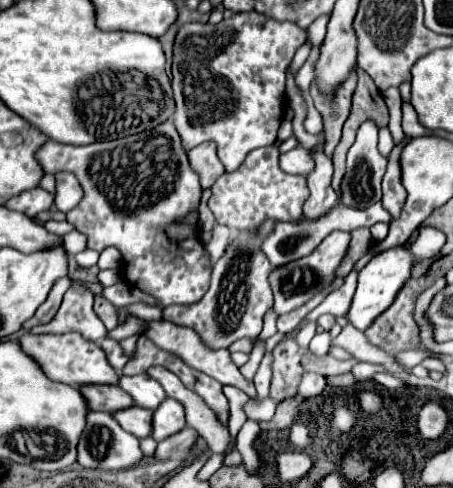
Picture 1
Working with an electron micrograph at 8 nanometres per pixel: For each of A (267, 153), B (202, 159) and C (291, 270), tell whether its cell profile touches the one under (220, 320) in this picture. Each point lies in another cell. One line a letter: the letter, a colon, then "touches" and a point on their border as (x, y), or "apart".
A: touches (257, 226)
B: apart
C: touches (271, 288)

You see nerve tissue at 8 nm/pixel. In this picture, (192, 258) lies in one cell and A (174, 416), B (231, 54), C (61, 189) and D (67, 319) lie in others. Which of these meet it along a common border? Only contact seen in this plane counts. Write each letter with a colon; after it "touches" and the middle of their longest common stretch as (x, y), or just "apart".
A: apart
B: touches (179, 136)
C: touches (77, 181)
D: apart

